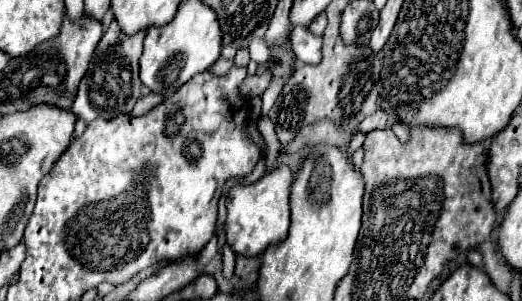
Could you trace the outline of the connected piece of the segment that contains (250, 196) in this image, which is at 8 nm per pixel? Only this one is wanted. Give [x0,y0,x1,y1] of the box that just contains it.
[227,164,293,256]

